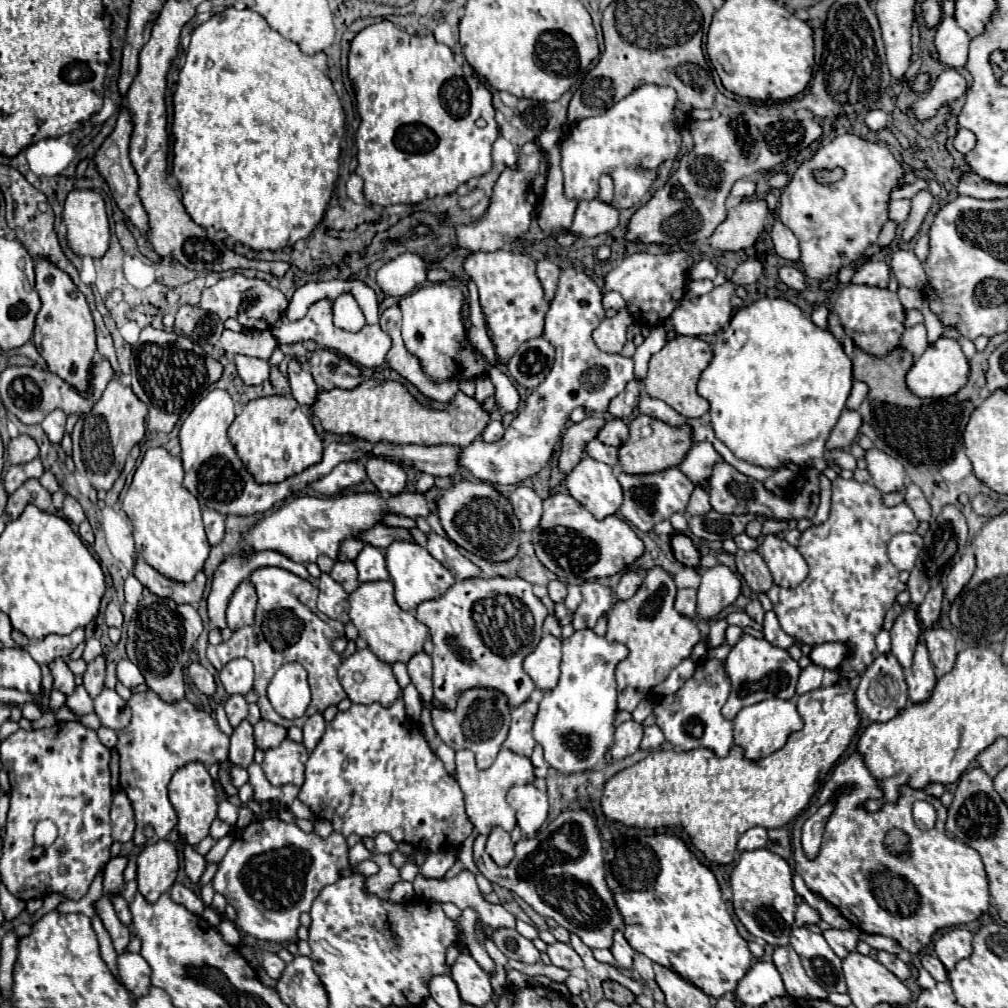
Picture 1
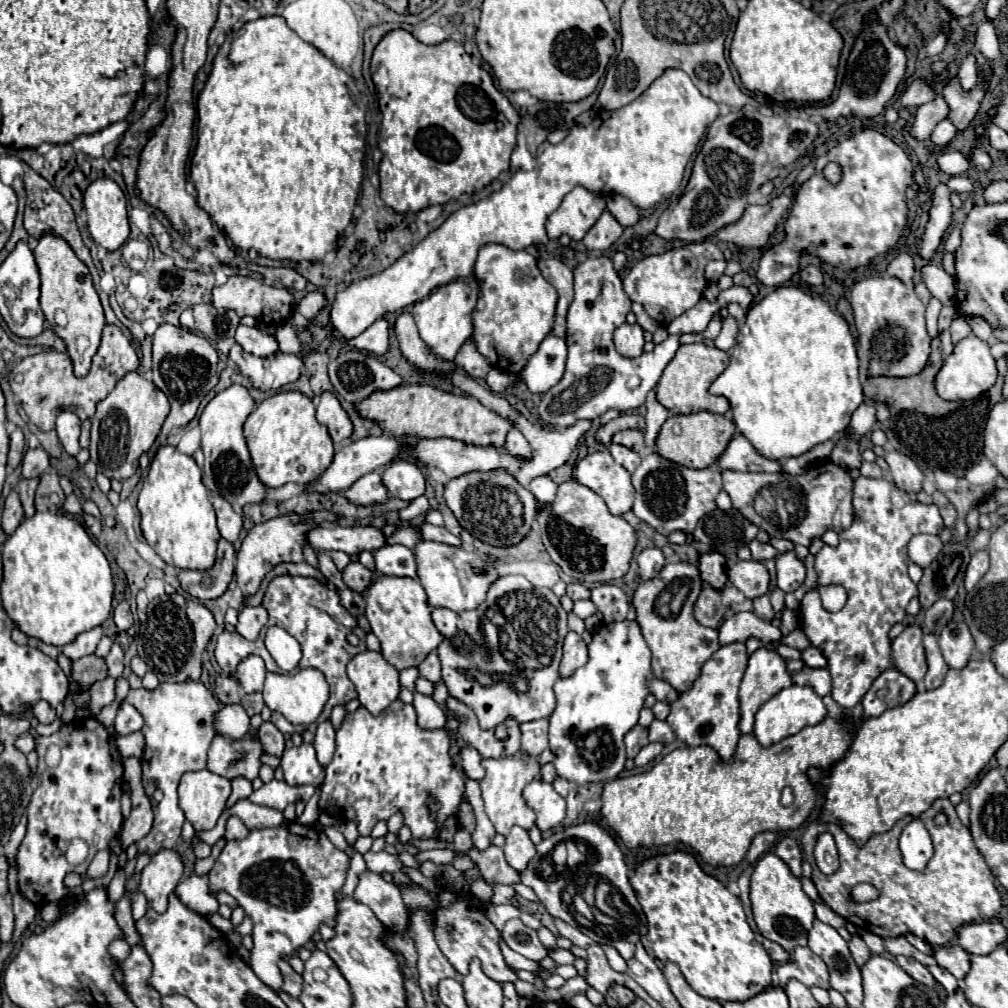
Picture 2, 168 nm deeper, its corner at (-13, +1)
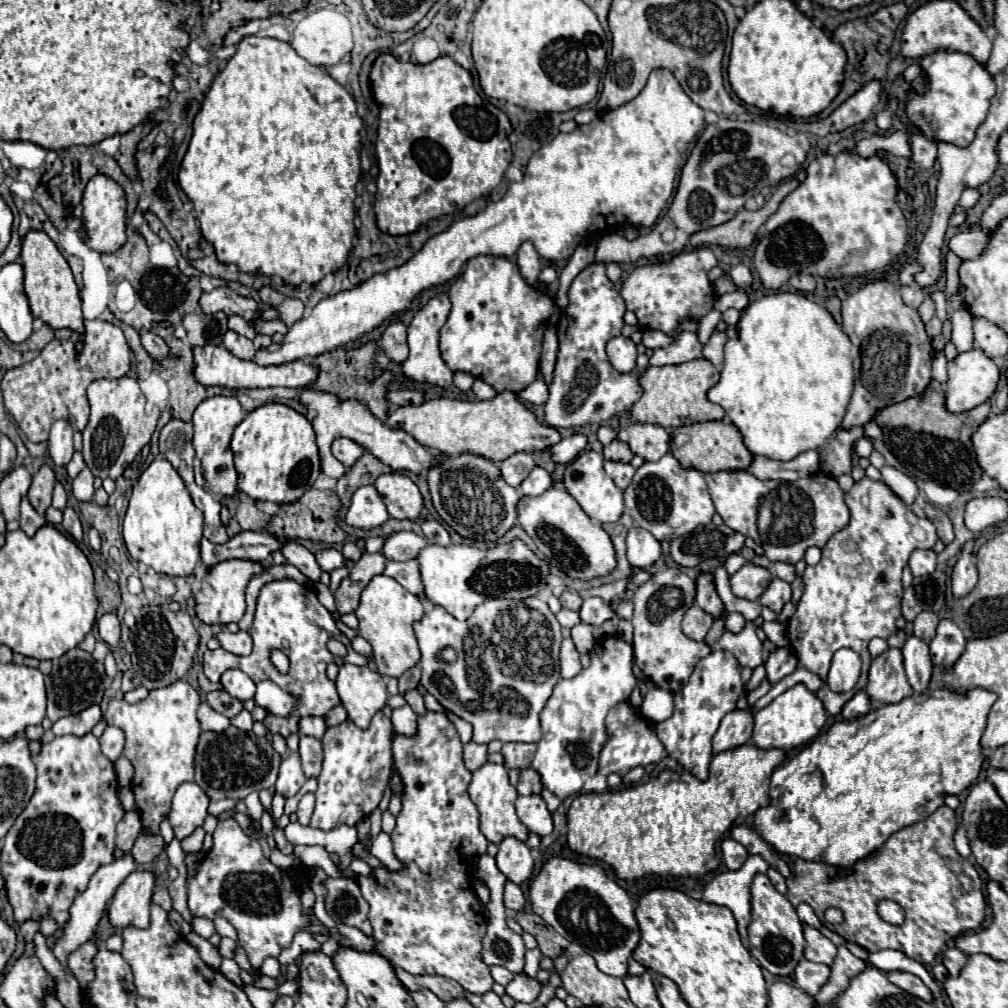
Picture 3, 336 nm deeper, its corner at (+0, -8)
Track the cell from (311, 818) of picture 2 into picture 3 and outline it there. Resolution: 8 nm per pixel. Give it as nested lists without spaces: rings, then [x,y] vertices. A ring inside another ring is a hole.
[[[301,735],[299,755],[303,761],[305,777],[317,777],[321,773],[321,761],[323,761],[321,741],[315,737],[309,737],[309,735]]]

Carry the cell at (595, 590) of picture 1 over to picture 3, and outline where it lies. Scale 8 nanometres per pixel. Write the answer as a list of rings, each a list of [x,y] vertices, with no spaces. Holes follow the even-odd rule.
[[[589,597],[589,599],[583,599],[583,605],[579,609],[579,615],[581,615],[581,621],[583,623],[589,623],[593,627],[599,627],[603,625],[605,621],[613,619],[613,609],[609,603],[605,603],[601,597]]]

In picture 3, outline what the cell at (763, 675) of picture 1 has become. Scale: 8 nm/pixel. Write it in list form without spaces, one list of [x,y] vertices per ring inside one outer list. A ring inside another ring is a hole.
[[[749,705],[747,709],[733,709],[729,711],[723,721],[719,731],[715,733],[713,739],[713,751],[721,753],[725,749],[743,745],[751,739],[751,729],[753,729],[753,707]]]

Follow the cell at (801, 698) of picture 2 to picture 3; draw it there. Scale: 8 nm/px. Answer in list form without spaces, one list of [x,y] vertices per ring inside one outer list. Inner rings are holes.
[[[795,685],[775,697],[767,707],[755,713],[755,727],[751,741],[759,749],[793,749],[799,747],[811,739],[815,739],[821,731],[821,727],[827,721],[827,711],[823,709],[823,703],[817,699],[815,693],[811,693],[805,685]]]

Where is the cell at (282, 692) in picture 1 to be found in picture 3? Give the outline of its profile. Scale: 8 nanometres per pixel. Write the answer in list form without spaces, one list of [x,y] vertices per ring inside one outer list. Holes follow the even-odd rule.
[[[261,681],[261,683],[257,683],[255,705],[267,709],[269,715],[289,717],[299,707],[299,697],[283,691],[281,687],[277,687],[271,681]]]

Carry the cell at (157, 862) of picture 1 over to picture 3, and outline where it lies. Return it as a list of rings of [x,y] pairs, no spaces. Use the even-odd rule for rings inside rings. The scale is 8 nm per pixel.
[[[133,871],[115,891],[107,909],[111,925],[123,929],[127,925],[145,929],[149,927],[149,907],[155,887],[151,871]]]

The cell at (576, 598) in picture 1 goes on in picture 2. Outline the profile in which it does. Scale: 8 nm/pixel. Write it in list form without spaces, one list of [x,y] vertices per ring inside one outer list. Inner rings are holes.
[[[578,600],[578,602],[574,602],[572,612],[574,612],[576,616],[580,616],[582,620],[586,620],[588,616],[592,616],[592,614],[596,612],[596,606],[594,606],[592,600]]]

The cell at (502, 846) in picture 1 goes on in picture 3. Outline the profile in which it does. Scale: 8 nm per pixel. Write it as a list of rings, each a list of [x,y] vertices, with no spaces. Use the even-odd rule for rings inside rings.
[[[505,837],[499,843],[497,853],[497,867],[499,871],[513,883],[523,883],[533,873],[533,857],[527,849],[527,845],[515,837]]]

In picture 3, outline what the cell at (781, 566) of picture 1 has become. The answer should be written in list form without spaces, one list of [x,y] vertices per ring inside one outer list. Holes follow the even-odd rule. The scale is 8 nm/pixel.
[[[773,577],[769,587],[765,589],[765,593],[759,597],[759,603],[769,607],[771,611],[779,613],[789,599],[791,599],[791,585],[779,577]]]

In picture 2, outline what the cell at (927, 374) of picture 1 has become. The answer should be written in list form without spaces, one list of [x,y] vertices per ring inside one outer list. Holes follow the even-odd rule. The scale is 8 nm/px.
[[[970,334],[968,338],[958,342],[954,346],[952,356],[948,356],[944,360],[942,370],[936,374],[936,390],[938,390],[938,396],[944,400],[974,400],[980,394],[984,394],[986,390],[990,390],[994,386],[996,378],[998,378],[996,360],[990,354],[988,342]]]

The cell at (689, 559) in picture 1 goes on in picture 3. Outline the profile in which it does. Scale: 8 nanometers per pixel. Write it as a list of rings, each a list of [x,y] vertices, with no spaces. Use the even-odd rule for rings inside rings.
[[[699,573],[697,575],[697,595],[695,595],[695,603],[707,611],[709,615],[713,617],[719,617],[725,609],[723,609],[723,603],[715,591],[715,581],[713,581],[713,575],[711,573]]]

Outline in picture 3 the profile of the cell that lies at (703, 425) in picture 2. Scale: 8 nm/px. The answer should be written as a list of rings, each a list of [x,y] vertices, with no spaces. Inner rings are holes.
[[[705,421],[705,423],[695,423],[693,427],[679,427],[673,429],[673,439],[671,439],[671,453],[673,457],[681,463],[685,469],[697,469],[701,473],[711,473],[711,471],[721,471],[721,469],[737,469],[743,471],[747,463],[751,463],[751,453],[743,445],[743,439],[737,431],[735,425],[723,423],[723,421]],[[679,433],[685,435],[683,443],[675,443],[673,439],[681,437]]]

